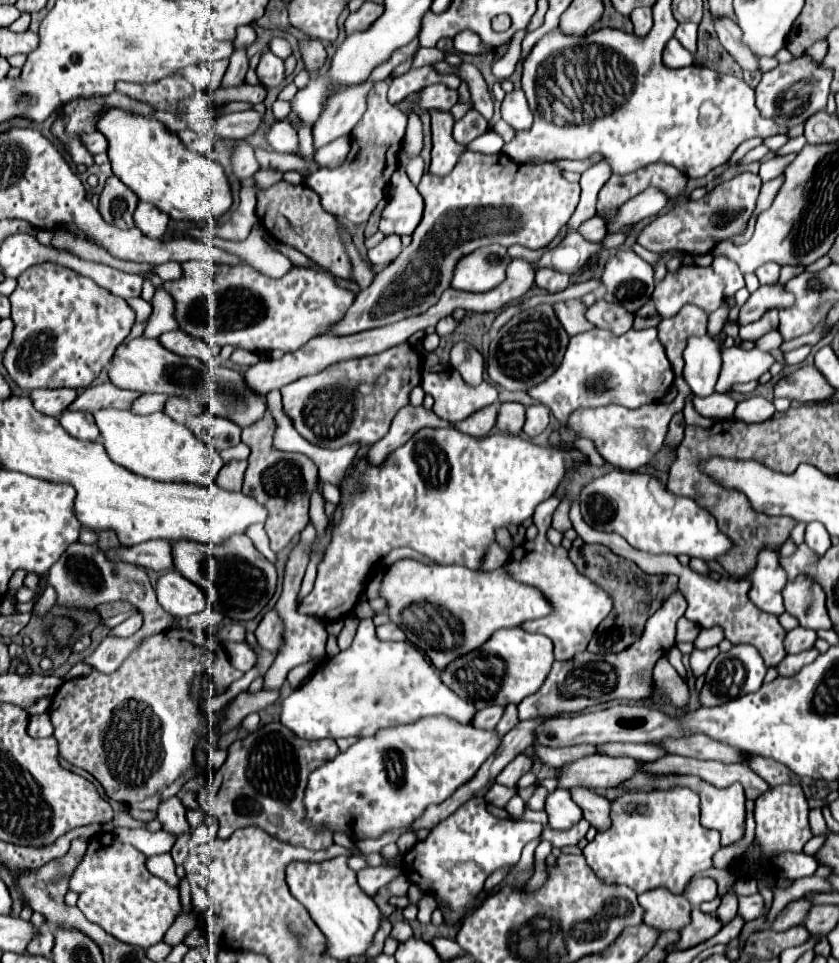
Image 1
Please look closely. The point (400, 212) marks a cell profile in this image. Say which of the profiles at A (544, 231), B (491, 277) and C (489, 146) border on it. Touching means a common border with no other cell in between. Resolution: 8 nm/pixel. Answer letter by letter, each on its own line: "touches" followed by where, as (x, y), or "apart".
A: touches (423, 209)
B: apart
C: apart

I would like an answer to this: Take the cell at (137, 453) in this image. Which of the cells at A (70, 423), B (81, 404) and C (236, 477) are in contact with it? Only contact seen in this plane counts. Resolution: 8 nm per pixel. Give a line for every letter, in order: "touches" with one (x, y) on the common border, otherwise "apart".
A: touches (96, 425)
B: touches (112, 408)
C: touches (218, 473)

